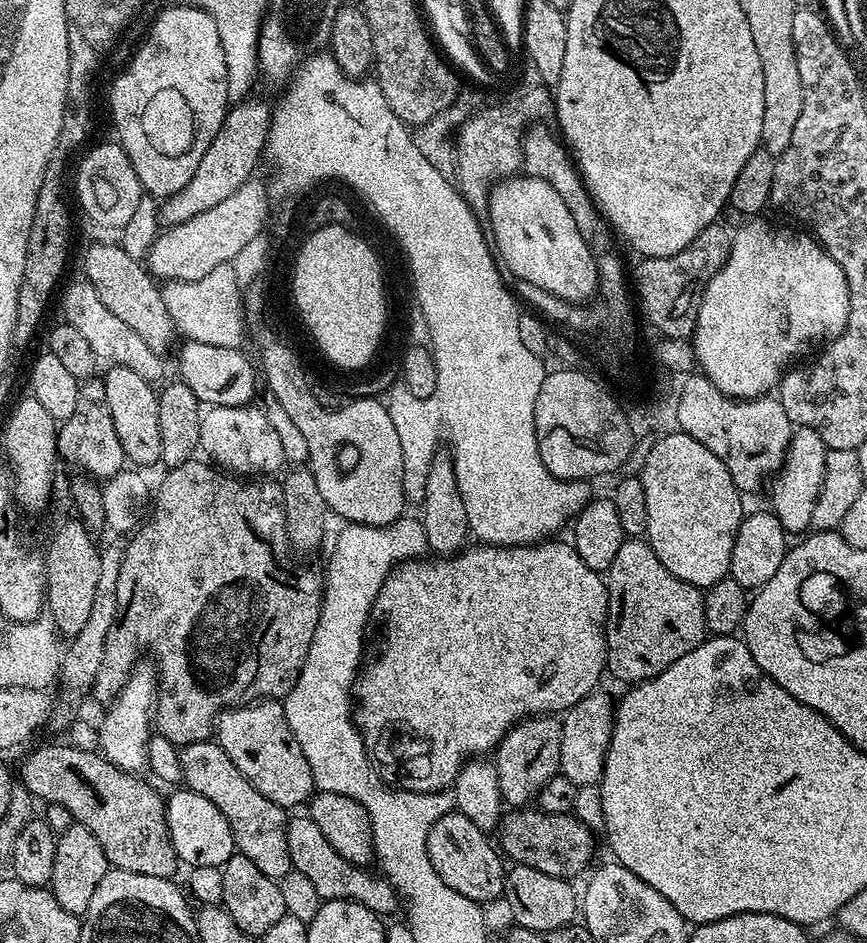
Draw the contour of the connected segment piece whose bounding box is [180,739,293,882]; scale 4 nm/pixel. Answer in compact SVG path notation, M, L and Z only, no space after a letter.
M211 739L199 740L197 744L186 744L180 748L180 761L184 775L183 787L189 788L191 792L202 794L202 798L210 798L210 802L214 802L214 806L218 806L218 810L222 810L226 822L230 822L230 830L234 834L236 852L239 855L250 858L250 862L254 862L254 866L258 866L258 870L262 870L262 874L266 874L266 878L277 882L286 873L293 871L290 846L286 846L289 813L274 802L270 802L270 798L266 798L266 794L259 792L244 777L242 770L238 770L238 766L234 766L234 762L230 762L226 750L222 750L219 744Z

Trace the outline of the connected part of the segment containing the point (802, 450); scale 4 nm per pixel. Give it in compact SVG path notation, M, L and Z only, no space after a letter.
M797 427L788 443L784 466L776 473L772 484L772 504L770 511L782 522L785 532L804 534L809 531L810 514L814 514L816 500L820 496L820 487L826 470L826 454L822 438L809 428Z

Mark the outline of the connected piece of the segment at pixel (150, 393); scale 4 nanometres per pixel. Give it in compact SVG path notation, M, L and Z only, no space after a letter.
M114 364L107 371L108 373L102 376L104 397L106 406L110 406L110 418L114 418L114 430L118 430L118 442L122 442L125 457L136 466L154 462L156 464L160 460L162 450L157 389L146 378L142 378L142 374L134 374L134 370L126 366Z

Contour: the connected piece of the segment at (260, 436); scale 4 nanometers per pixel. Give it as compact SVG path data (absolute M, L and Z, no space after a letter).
M246 404L209 407L201 415L199 451L205 452L203 455L213 465L229 474L239 474L244 478L268 478L276 474L272 472L279 473L285 467L284 440L272 425L271 418L256 407Z

